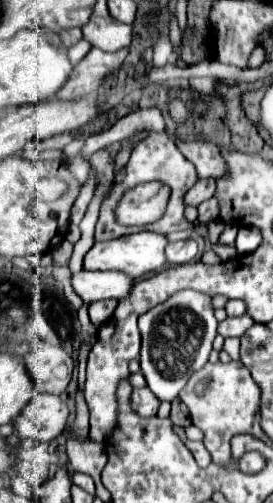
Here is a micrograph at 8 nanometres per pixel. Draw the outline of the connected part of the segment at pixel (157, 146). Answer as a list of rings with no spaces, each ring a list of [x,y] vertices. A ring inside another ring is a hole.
[[[150,132],[144,140],[140,140],[136,144],[136,148],[130,154],[128,164],[116,172],[114,186],[110,188],[110,194],[102,200],[100,218],[96,222],[96,240],[112,240],[112,238],[118,238],[118,236],[124,236],[124,234],[132,234],[132,232],[140,232],[140,230],[150,230],[150,232],[158,232],[158,234],[170,234],[170,232],[176,232],[176,230],[192,230],[194,224],[190,220],[186,220],[186,216],[184,216],[184,194],[190,190],[190,186],[196,180],[198,180],[198,176],[196,176],[194,164],[188,162],[182,156],[182,152],[170,140],[170,136],[166,132]],[[142,180],[162,180],[162,182],[166,182],[172,188],[172,196],[170,196],[170,204],[166,208],[166,214],[158,222],[148,224],[148,226],[134,226],[134,228],[120,226],[114,220],[112,208],[114,208],[114,204],[118,204],[118,200],[122,198],[122,192],[126,188],[132,188],[134,184],[138,184]]]

